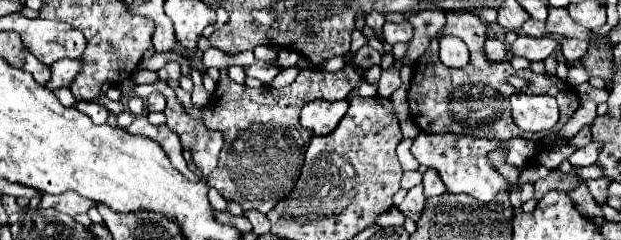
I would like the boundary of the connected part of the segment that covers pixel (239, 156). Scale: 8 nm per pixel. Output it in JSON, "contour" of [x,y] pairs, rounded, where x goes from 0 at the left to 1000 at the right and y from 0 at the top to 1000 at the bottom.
{"contour":[[[588,188],[575,213],[568,263],[552,279],[549,296],[481,304],[478,338],[462,363],[424,354],[417,371],[385,354],[372,338],[366,288],[353,288],[349,371],[327,454],[308,446],[308,421],[301,413],[298,379],[288,363],[285,338],[269,329],[269,354],[285,388],[285,413],[304,454],[304,479],[327,488],[337,538],[353,538],[362,571],[362,613],[356,629],[346,713],[333,738],[333,771],[346,779],[362,829],[385,846],[391,879],[414,871],[420,888],[430,888],[472,788],[488,696],[494,588],[504,571],[504,554],[488,538],[481,504],[485,446],[501,413],[556,413],[565,371],[572,371],[578,346],[572,279],[597,279],[610,263],[614,221]]]}

